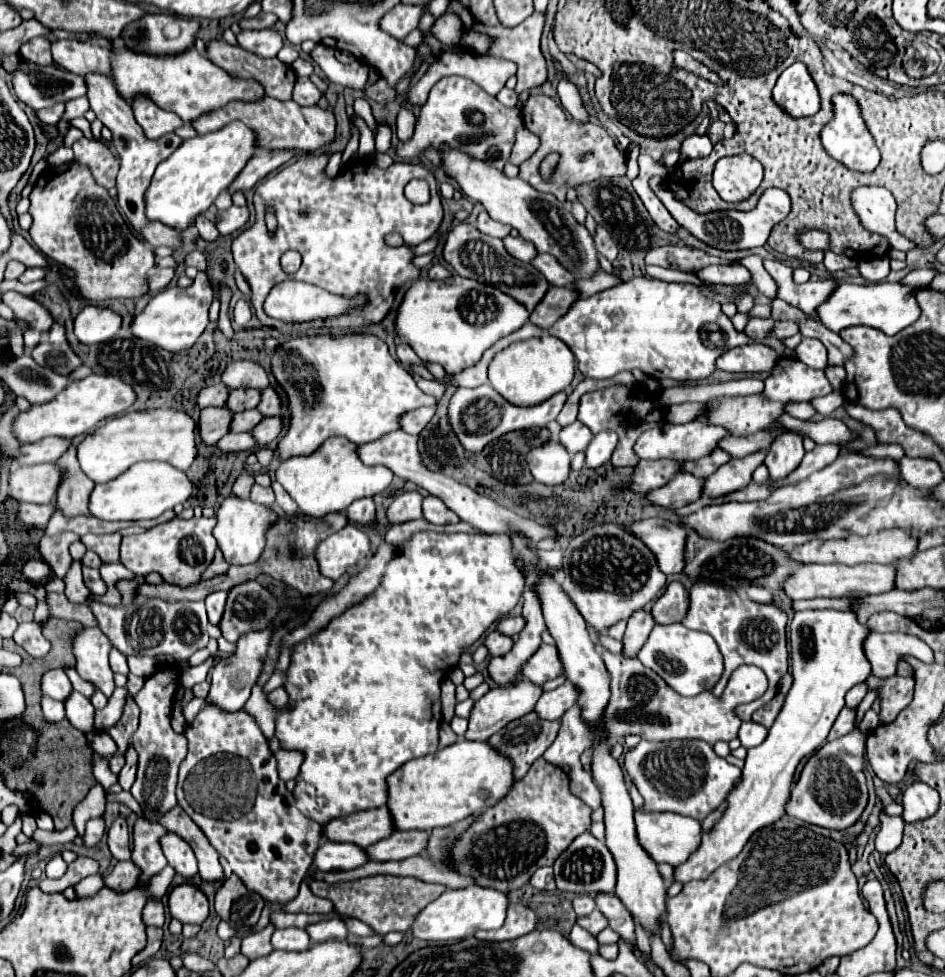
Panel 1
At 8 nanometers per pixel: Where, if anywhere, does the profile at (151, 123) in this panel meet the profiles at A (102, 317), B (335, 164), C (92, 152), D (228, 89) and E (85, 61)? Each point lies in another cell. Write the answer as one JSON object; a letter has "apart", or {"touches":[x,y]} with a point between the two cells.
{"A":"apart","B":"apart","C":"apart","D":{"touches":[158,105]},"E":"apart"}

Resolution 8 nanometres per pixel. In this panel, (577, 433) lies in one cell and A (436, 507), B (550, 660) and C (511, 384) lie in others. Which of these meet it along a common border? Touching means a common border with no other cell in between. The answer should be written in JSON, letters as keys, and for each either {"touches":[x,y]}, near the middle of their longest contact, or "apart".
{"A":"apart","B":"apart","C":"apart"}

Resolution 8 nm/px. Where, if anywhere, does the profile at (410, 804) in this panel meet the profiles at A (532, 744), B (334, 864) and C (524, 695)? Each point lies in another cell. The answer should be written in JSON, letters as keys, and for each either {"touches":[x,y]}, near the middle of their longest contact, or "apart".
{"A":{"touches":[503,757]},"B":"apart","C":{"touches":[473,740]}}

